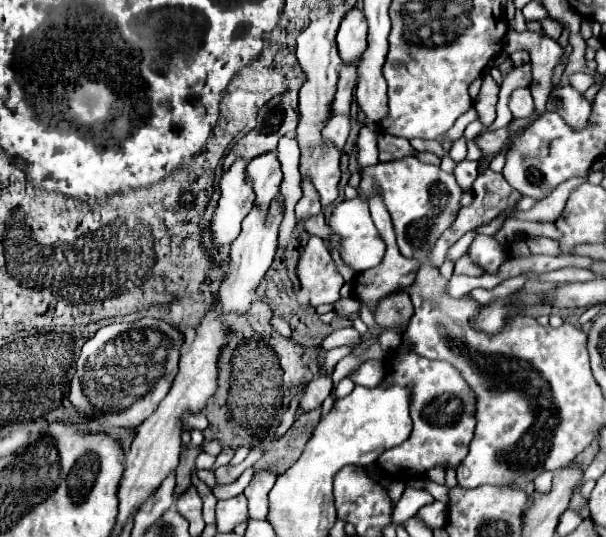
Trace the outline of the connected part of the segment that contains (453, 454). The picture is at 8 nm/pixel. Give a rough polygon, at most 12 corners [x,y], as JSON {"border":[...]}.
{"border":[[386,361],[412,383],[414,429],[384,451],[392,477],[456,469],[468,455],[476,395],[448,361]]}

